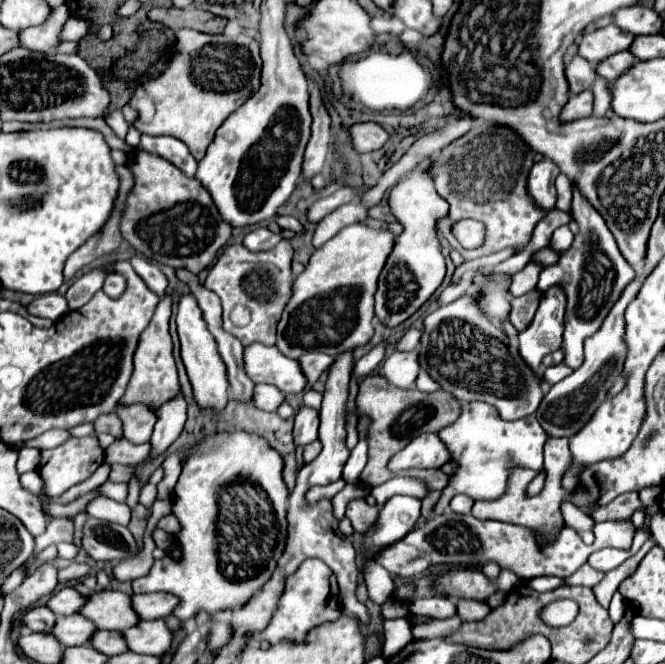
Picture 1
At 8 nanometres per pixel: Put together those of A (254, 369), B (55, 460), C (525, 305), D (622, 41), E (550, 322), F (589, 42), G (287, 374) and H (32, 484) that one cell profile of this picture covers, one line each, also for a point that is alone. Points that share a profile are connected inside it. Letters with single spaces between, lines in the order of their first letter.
A G
B
C
D F
E
H

